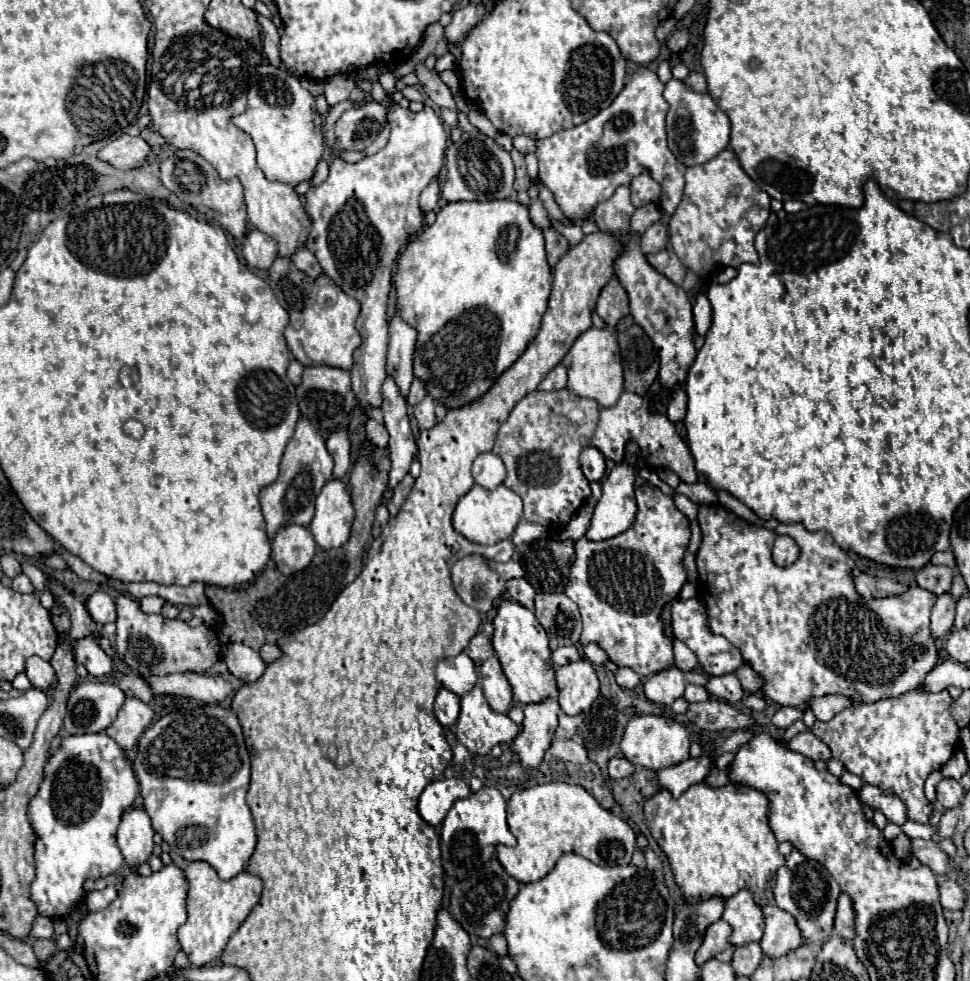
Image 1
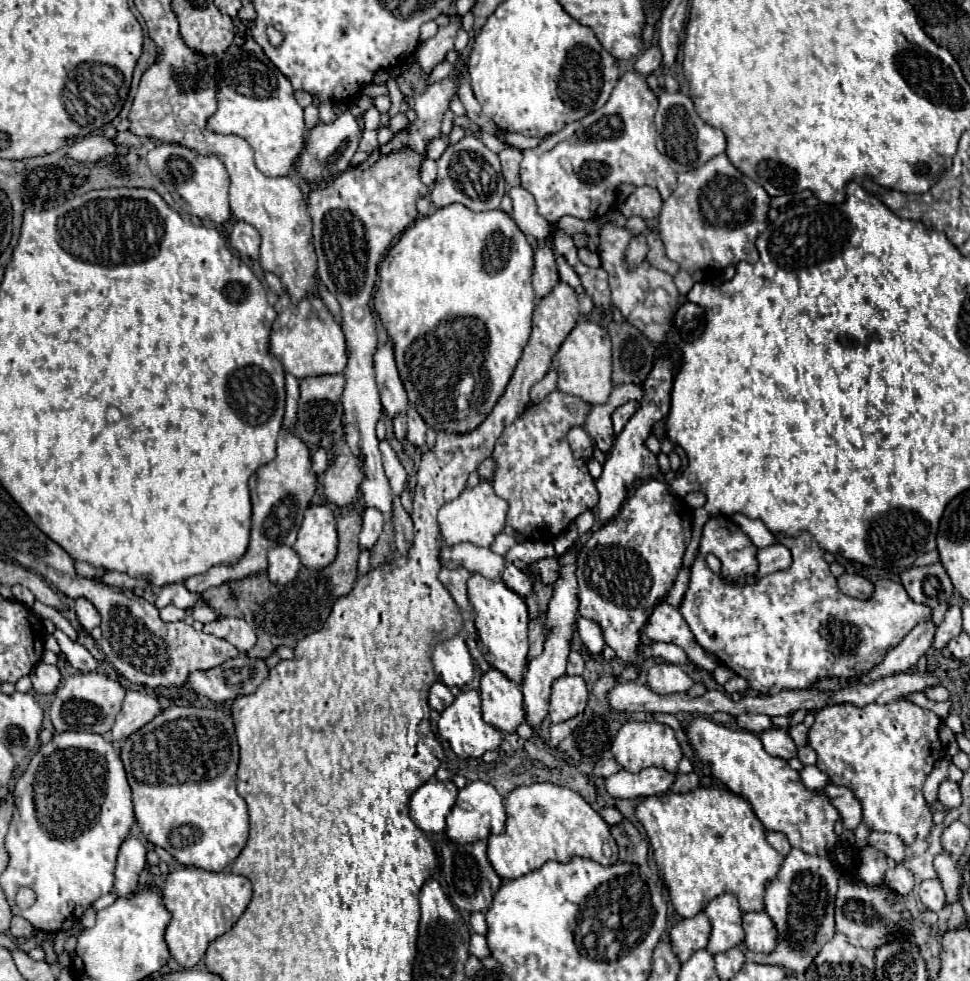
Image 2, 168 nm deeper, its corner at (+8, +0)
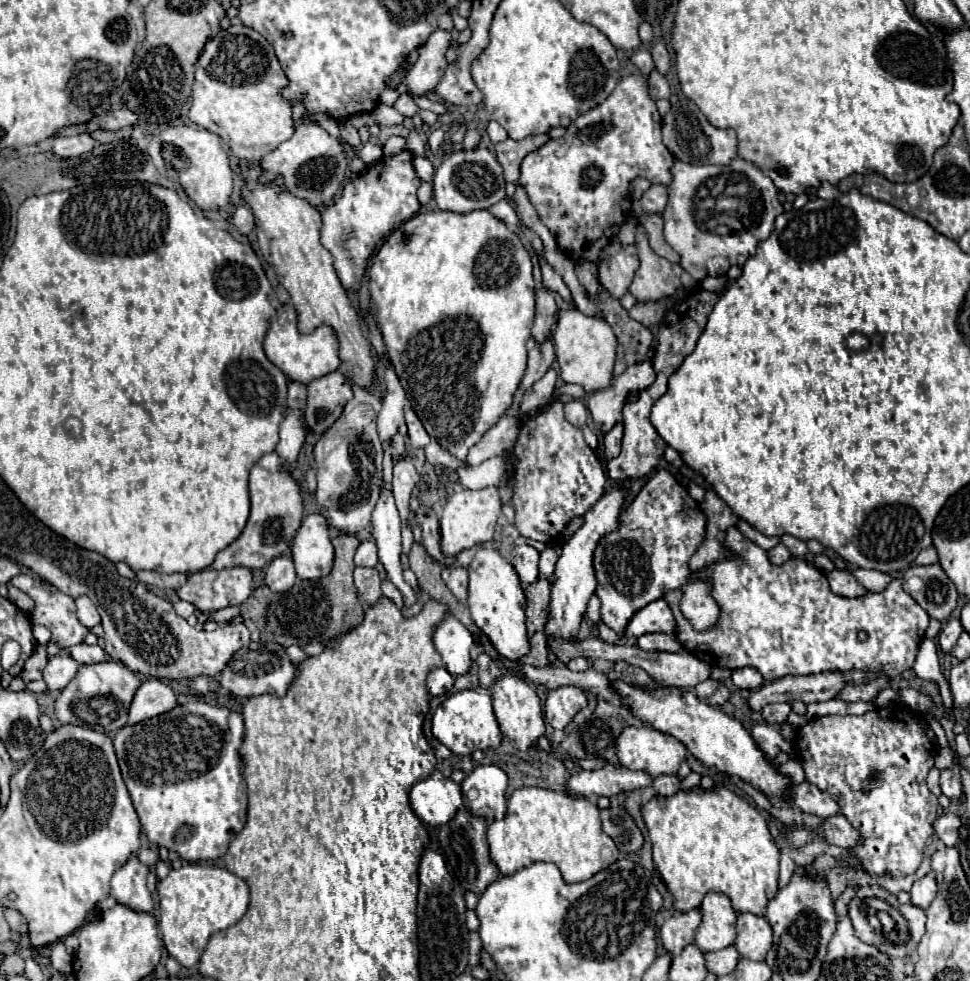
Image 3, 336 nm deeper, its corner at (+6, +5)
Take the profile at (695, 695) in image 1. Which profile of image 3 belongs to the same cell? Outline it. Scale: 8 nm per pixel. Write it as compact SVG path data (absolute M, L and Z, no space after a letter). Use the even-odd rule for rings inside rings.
M705 680L705 682L701 682L701 684L697 684L695 686L695 694L699 696L699 698L703 698L703 700L707 700L715 690L719 688L719 682L715 682L715 680Z

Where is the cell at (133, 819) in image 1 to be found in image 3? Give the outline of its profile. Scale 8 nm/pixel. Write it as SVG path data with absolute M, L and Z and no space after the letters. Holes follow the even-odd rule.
M131 856L125 866L121 866L111 878L111 896L129 906L135 912L153 912L153 898L145 886L149 868L143 866L137 856Z

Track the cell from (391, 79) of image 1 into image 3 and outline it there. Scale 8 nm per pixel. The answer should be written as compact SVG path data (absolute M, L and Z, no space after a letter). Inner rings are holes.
M401 94L401 98L395 102L393 108L397 112L401 112L405 118L413 118L419 112L419 106L413 102L413 98L409 94Z

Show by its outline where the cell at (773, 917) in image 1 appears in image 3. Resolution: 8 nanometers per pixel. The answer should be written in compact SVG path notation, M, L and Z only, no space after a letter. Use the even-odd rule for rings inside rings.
M737 914L735 948L741 954L741 958L761 962L771 950L771 944L773 944L771 926L763 916Z

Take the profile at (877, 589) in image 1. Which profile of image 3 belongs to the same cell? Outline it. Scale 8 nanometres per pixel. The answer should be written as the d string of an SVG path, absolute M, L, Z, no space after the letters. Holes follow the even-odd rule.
M833 570L827 574L831 592L835 592L837 596L847 596L847 598L855 598L855 596L863 596L867 590L853 578L853 574L849 570Z

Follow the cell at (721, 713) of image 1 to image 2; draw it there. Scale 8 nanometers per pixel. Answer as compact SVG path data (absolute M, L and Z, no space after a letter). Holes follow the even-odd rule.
M743 713L743 715L737 715L735 719L737 719L735 721L737 727L753 731L753 733L763 733L765 729L771 727L771 717L767 717L767 715L749 715L749 713Z

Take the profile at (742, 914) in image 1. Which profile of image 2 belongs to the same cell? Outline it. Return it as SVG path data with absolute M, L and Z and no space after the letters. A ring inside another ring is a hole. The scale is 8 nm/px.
M723 893L717 899L713 899L705 915L711 919L711 937L707 951L717 955L723 951L729 951L737 947L745 939L745 931L741 929L741 917L743 911L739 909L739 901L733 893Z

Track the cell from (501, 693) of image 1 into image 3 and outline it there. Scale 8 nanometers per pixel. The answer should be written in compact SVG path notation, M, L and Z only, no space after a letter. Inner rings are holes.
M505 674L491 686L491 696L493 696L493 710L497 716L497 722L501 726L503 736L511 740L511 744L517 750L527 750L531 748L543 734L545 734L545 720L543 720L543 710L541 710L541 698L537 692L519 676Z

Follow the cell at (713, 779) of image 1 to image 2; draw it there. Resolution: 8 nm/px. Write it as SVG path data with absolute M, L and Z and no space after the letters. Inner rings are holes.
M687 773L687 775L677 775L675 783L671 785L671 791L675 793L687 793L687 791L693 791L695 787L701 785L701 779L697 773Z

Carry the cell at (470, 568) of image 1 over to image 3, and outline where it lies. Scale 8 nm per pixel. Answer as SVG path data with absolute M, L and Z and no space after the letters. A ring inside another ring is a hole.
M445 568L443 582L455 594L461 604L467 604L467 570L465 568Z

